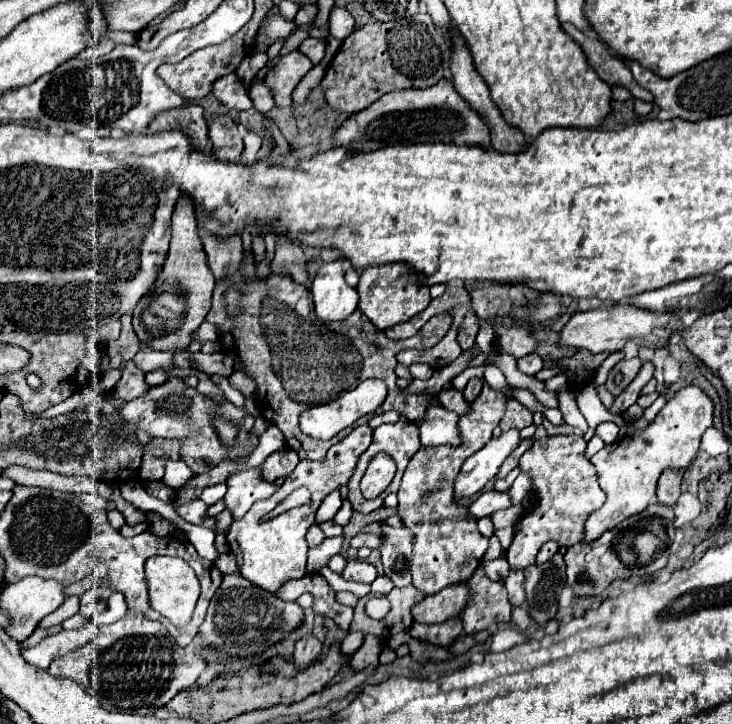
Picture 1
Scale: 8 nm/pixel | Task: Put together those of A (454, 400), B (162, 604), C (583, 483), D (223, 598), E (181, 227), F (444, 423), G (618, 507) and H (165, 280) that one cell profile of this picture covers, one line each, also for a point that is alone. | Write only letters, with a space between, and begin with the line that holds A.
A
B
C
D
E H
F
G

